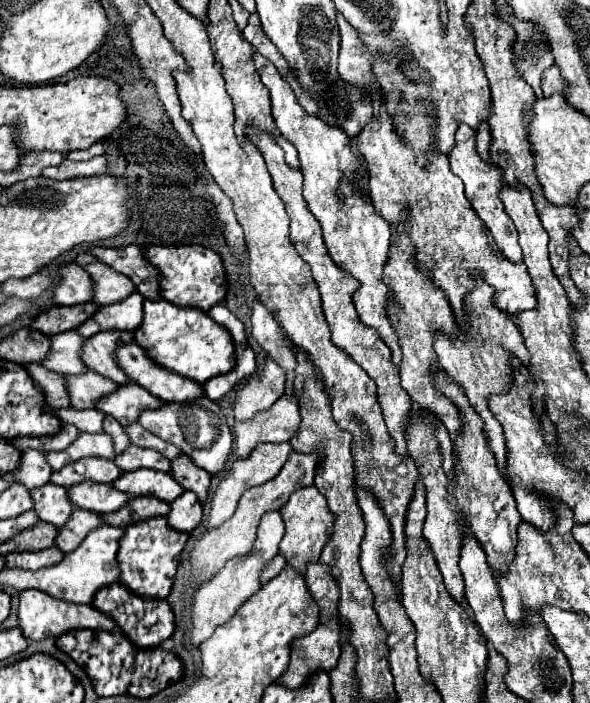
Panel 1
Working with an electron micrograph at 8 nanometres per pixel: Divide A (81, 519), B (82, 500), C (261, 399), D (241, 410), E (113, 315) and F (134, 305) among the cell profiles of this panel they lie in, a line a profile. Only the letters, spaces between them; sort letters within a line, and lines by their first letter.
A
B
C D
E F

